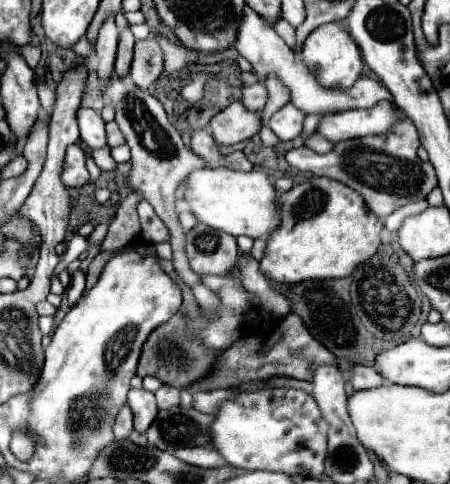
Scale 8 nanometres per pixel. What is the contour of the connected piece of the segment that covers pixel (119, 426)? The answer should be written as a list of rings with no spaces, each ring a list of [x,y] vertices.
[[[127,404],[119,410],[113,424],[113,432],[115,432],[115,438],[129,438],[129,434],[133,432],[133,414]]]

